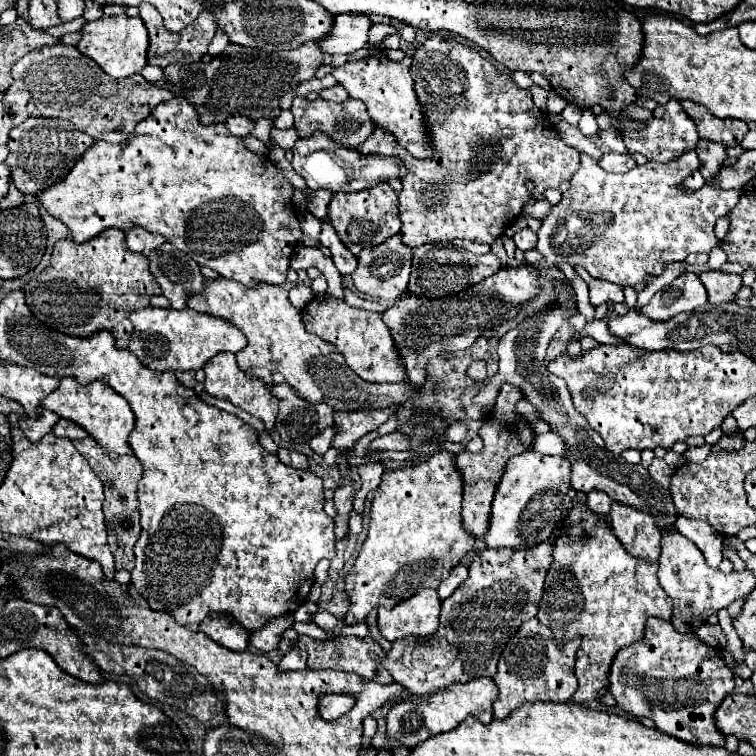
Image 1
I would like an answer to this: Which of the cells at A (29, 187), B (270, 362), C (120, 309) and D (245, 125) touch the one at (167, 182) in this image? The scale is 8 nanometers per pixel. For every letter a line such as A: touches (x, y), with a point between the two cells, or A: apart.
A: touches (69, 171)
B: touches (248, 285)
C: touches (97, 234)
D: touches (232, 132)

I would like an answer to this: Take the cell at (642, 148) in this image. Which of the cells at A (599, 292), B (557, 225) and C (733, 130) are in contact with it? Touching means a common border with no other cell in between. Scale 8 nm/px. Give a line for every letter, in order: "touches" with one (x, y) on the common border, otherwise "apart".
A: apart
B: touches (673, 158)
C: touches (690, 117)

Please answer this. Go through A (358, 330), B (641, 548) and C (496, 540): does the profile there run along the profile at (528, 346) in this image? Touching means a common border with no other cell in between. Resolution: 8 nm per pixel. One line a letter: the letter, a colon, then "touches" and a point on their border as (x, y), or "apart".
A: apart
B: touches (640, 510)
C: touches (570, 471)

